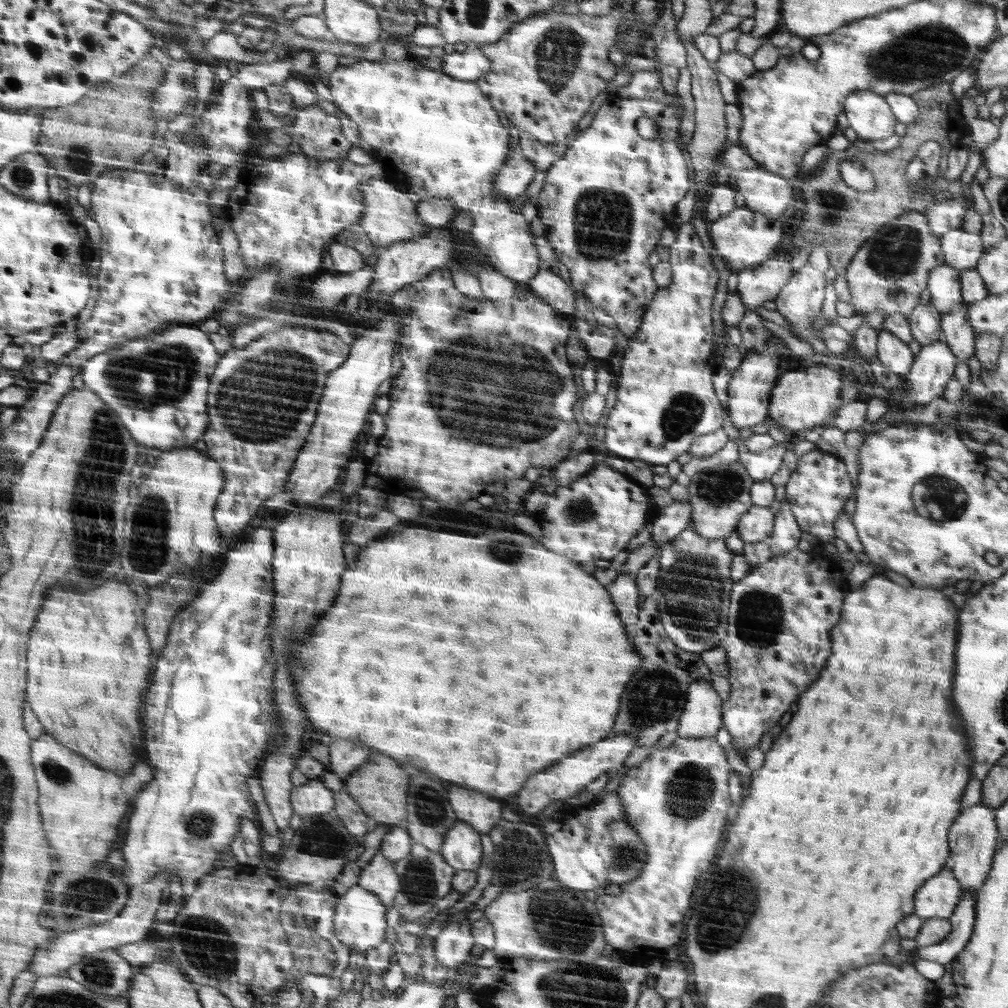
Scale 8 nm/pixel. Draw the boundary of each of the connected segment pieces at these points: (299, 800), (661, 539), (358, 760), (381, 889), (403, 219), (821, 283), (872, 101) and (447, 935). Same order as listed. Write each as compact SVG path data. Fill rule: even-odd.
M319 776L308 779L308 783L292 790L292 807L301 818L331 813L335 805L336 794L320 781Z
M674 502L660 509L658 518L654 519L651 540L659 546L656 557L661 554L661 548L672 542L689 524L691 506L686 502Z
M333 740L329 745L330 770L345 781L360 767L368 761L372 754L372 748L360 746L346 740Z
M378 851L370 864L362 869L357 882L360 888L377 894L386 908L393 906L395 897L401 892L401 879L394 864Z
M371 178L365 182L365 186L361 188L365 196L365 214L361 218L359 224L362 226L368 238L370 238L373 246L377 248L406 240L422 239L422 235L426 235L430 231L430 227L426 226L417 213L417 203L410 201L407 193L396 190L392 184L384 179Z
M807 262L804 267L796 271L788 282L782 287L778 296L773 300L777 306L778 312L788 320L790 326L794 326L792 334L802 340L806 340L816 354L829 354L827 346L817 337L812 323L819 318L821 308L825 299L826 275L824 271L816 269Z
M857 91L845 102L845 114L860 140L882 140L894 134L896 116L882 95L874 91Z
M464 915L456 921L448 922L434 941L434 956L448 970L460 966L471 956L475 942L472 938L472 925Z

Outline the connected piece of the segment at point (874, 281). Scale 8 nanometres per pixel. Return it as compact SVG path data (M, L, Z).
M910 211L882 226L878 233L862 245L845 272L848 290L850 290L849 303L854 306L855 317L868 314L868 312L876 312L876 310L883 312L886 317L898 312L909 317L919 305L922 290L927 288L929 274L933 268L944 263L943 258L940 239L930 234L927 216L924 213Z

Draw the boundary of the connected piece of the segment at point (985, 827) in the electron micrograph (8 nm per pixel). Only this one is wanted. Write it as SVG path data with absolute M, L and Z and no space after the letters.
M982 802L962 809L960 816L953 822L949 832L950 839L950 870L961 883L963 893L970 893L974 898L981 886L989 878L990 869L994 864L997 847L1000 844L1000 830L997 815L999 811Z

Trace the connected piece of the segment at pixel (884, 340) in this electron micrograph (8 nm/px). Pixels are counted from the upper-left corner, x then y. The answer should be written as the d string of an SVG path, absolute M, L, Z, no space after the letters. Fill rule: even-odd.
M880 330L877 336L877 358L888 370L898 375L906 375L913 366L916 356L900 338L887 330Z

